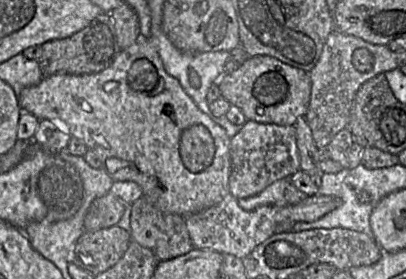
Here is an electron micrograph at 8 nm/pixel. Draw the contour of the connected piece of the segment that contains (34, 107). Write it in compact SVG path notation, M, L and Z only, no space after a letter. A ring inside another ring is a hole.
M148 37L121 50L107 68L97 73L44 77L39 84L22 89L19 104L22 111L39 120L53 120L82 140L105 161L103 169L113 181L137 183L143 197L165 213L185 218L219 203L229 194L230 137L198 108L180 82L165 71L158 50Z

